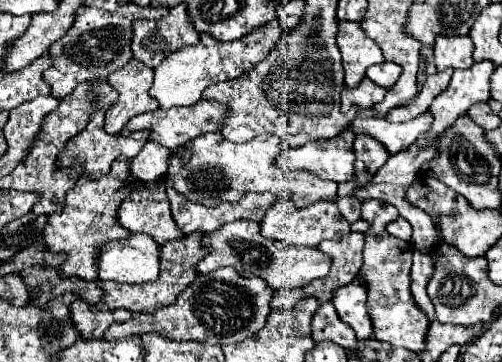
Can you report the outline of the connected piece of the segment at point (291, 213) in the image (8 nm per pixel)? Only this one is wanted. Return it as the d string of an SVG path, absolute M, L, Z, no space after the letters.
M278 200L274 206L268 208L260 232L268 240L282 240L286 244L300 244L300 246L318 246L322 240L340 240L348 236L350 224L346 224L346 218L342 218L334 202L318 202L306 208L296 208L286 200Z

